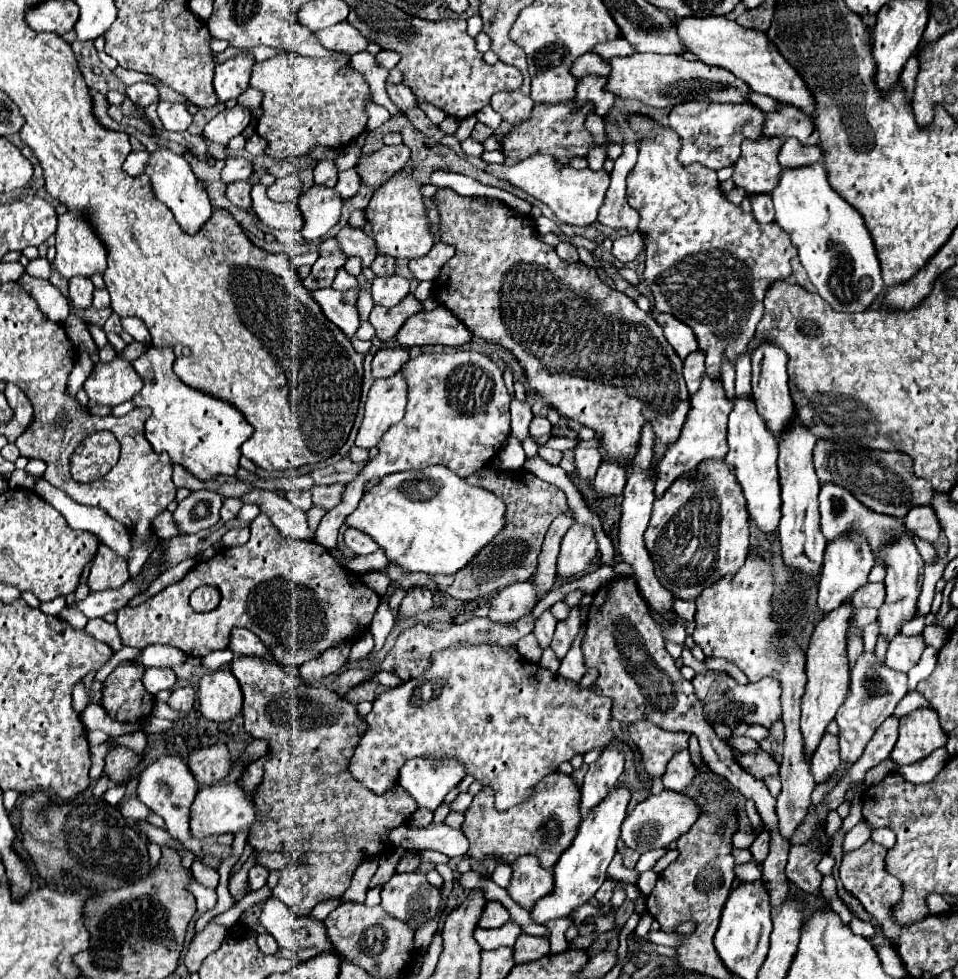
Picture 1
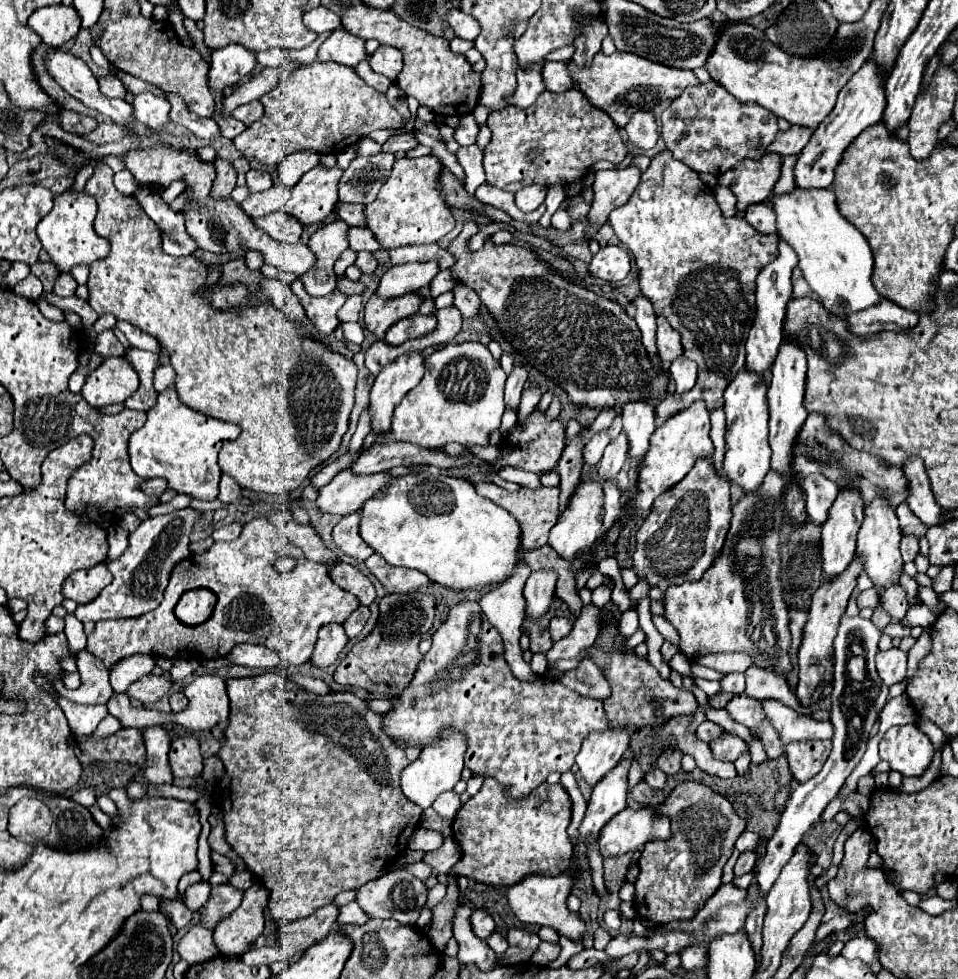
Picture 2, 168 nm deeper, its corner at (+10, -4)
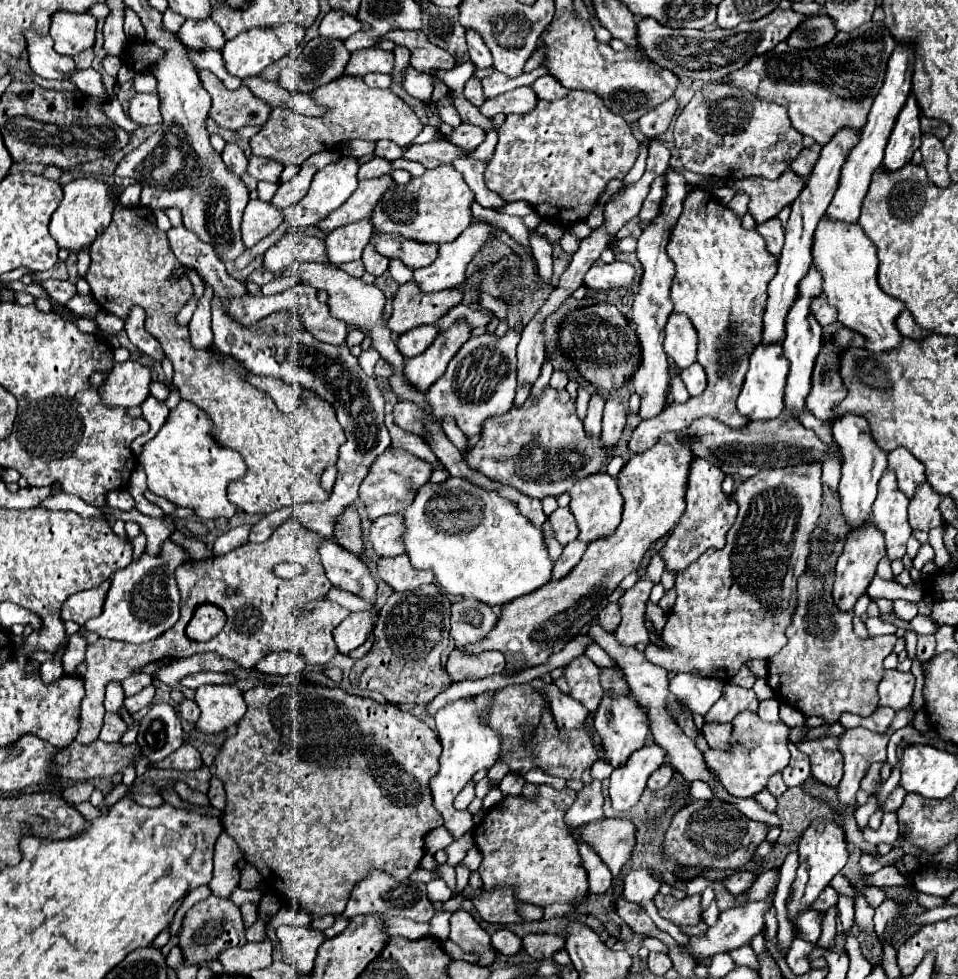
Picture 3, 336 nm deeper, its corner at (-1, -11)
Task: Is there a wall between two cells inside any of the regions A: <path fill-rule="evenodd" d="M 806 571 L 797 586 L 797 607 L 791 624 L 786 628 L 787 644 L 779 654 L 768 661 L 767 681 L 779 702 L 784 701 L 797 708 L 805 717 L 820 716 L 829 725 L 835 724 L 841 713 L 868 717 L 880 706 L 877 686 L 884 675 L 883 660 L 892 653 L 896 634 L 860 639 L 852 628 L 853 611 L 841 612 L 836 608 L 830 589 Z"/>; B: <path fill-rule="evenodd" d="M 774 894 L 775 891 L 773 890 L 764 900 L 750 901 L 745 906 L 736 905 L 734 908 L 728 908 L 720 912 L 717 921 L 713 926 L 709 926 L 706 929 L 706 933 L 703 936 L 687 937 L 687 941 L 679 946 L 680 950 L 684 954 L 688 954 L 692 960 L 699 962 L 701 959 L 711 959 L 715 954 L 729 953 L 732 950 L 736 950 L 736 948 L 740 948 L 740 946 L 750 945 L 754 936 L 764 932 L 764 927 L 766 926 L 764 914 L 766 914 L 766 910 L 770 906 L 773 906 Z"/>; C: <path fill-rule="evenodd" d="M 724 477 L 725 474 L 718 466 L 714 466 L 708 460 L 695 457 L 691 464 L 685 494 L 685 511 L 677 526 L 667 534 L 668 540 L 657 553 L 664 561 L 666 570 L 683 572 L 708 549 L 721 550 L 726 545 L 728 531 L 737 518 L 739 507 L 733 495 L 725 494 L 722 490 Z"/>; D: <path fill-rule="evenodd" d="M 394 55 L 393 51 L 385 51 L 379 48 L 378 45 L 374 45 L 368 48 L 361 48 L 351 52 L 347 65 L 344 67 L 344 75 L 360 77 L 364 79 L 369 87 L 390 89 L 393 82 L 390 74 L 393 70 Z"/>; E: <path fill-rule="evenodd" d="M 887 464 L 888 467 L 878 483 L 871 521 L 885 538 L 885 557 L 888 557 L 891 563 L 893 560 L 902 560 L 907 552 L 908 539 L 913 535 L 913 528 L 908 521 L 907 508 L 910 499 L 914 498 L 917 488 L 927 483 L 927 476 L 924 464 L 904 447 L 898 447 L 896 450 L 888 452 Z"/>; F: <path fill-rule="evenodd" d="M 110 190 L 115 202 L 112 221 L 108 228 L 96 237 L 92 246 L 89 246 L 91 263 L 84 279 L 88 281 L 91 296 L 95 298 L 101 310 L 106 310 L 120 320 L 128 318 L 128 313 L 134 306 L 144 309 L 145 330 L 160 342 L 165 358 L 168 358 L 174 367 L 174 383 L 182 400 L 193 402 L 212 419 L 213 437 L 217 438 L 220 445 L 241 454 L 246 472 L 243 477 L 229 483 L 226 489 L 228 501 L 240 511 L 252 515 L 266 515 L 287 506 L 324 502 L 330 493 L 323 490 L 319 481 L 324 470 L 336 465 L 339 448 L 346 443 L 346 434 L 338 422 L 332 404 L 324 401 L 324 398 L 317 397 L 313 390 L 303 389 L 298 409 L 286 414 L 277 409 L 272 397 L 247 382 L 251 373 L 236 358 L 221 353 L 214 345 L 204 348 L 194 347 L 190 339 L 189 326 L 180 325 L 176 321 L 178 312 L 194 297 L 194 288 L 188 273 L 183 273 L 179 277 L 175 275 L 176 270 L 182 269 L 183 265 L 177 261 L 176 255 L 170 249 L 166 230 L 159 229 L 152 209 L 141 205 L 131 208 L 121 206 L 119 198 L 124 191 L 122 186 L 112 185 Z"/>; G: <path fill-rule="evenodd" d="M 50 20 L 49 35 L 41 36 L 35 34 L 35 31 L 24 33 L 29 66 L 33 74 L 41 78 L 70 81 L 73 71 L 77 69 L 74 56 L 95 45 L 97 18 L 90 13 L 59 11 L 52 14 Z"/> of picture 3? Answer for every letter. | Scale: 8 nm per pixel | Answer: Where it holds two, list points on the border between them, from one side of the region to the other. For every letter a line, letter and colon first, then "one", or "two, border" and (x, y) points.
A: one
B: one
C: one
D: two, border (389, 75), (383, 72), (371, 72), (362, 77)
E: two, border (887, 469), (890, 469), (895, 474), (899, 489), (909, 499)
F: one
G: two, border (49, 35), (53, 47), (59, 53), (73, 57)

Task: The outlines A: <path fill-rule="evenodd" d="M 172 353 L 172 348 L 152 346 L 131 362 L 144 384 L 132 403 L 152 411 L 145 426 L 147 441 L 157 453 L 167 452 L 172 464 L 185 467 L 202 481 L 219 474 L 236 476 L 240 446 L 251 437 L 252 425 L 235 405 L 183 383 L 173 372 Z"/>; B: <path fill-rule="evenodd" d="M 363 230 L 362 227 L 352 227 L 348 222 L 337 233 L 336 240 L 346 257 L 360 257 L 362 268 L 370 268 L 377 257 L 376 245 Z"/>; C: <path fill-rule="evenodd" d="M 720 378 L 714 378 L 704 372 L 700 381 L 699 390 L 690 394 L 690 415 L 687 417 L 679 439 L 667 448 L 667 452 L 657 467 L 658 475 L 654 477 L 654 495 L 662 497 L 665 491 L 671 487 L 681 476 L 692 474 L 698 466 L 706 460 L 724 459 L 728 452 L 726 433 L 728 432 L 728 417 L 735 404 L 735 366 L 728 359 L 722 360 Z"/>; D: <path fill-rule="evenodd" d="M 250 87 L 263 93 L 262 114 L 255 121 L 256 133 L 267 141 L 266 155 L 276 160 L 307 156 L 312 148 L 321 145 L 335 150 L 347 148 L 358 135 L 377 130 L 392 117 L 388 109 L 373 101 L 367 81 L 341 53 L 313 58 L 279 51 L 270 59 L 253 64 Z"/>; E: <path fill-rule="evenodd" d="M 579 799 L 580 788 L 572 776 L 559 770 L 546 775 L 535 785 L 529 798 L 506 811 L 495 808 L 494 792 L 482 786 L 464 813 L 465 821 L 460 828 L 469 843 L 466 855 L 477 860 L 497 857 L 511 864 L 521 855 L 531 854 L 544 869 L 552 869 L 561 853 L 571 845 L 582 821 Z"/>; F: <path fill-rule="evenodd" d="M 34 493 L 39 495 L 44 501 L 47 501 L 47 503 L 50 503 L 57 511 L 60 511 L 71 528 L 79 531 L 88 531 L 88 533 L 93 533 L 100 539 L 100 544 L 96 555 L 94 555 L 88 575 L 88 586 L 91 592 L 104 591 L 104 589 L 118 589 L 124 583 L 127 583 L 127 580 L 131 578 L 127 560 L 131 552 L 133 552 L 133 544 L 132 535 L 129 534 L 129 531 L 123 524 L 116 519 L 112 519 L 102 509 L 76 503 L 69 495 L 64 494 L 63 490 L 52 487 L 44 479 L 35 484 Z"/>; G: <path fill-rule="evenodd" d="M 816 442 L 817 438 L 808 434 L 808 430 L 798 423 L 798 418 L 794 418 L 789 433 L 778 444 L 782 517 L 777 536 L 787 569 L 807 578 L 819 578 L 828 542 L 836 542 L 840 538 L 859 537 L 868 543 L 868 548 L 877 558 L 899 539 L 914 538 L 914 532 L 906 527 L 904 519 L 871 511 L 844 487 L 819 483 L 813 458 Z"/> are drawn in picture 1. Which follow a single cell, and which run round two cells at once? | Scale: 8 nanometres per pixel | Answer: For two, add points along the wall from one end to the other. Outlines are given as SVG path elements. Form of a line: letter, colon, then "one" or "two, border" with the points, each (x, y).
A: one
B: one
C: two, border (720, 377), (724, 392), (733, 400)
D: two, border (370, 97), (363, 102), (363, 109), (367, 115), (366, 131)
E: one
F: two, border (100, 543), (105, 542), (126, 560)
G: two, border (822, 484), (817, 495), (819, 527), (827, 542)

